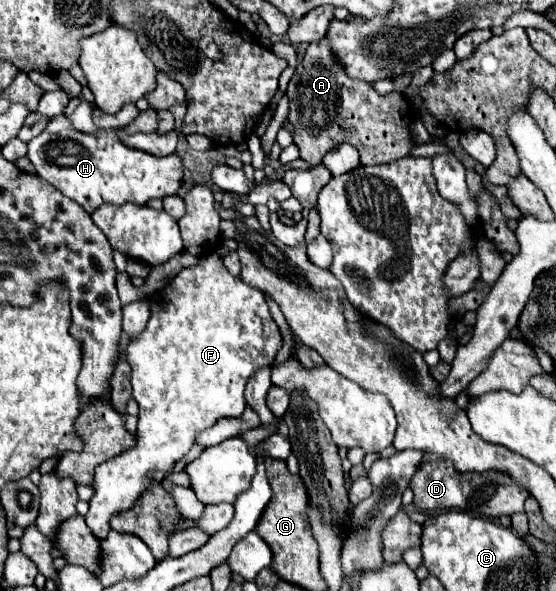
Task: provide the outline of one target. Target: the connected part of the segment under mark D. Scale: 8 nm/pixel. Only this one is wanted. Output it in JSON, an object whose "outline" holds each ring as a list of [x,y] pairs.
{"outline":[[[428,460],[422,462],[416,474],[410,480],[410,488],[414,492],[414,504],[420,510],[450,510],[458,508],[472,516],[498,518],[502,514],[512,516],[516,512],[524,512],[524,500],[528,498],[528,490],[514,482],[508,474],[498,470],[488,470],[482,474],[476,472],[456,472],[454,464],[448,460]]]}

